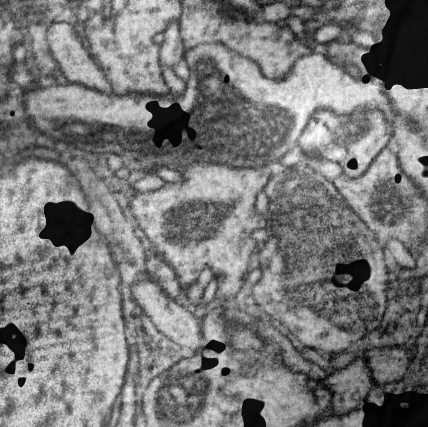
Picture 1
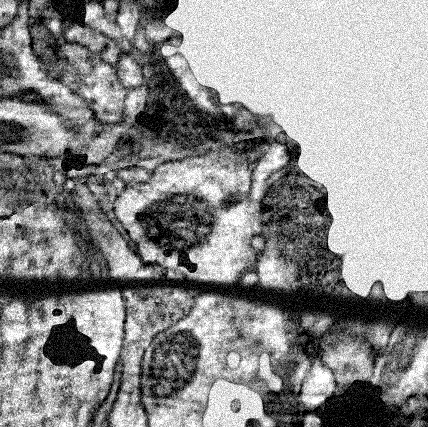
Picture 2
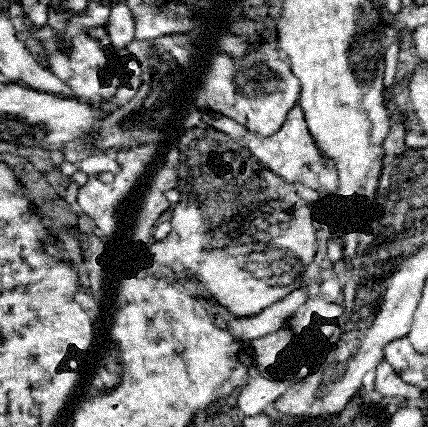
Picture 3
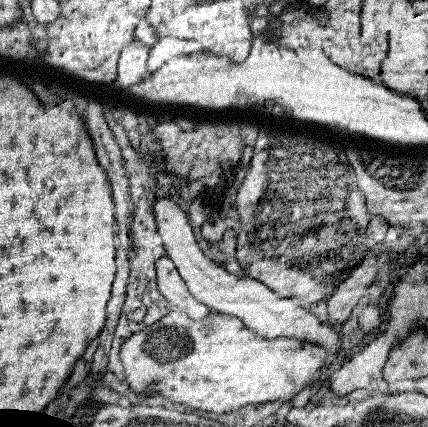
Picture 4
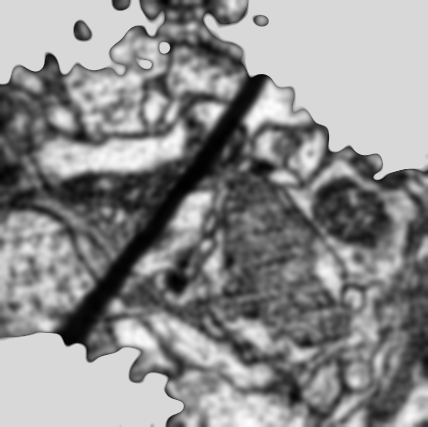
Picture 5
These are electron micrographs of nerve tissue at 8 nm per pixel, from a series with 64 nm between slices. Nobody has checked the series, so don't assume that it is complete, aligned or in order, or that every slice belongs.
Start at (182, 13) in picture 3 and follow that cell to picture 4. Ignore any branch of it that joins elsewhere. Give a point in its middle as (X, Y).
(175, 9)

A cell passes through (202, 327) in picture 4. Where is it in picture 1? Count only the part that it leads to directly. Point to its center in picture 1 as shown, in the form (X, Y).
(220, 408)

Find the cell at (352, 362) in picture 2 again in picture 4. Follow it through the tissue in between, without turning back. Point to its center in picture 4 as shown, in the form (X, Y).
(352, 289)

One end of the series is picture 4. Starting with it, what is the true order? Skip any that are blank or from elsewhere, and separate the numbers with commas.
4, 5, 1, 3, 2

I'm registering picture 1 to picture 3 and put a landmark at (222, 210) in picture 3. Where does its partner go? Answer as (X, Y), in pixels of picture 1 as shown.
(310, 251)

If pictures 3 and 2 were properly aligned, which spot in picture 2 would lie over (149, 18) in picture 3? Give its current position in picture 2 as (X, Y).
(149, 22)

